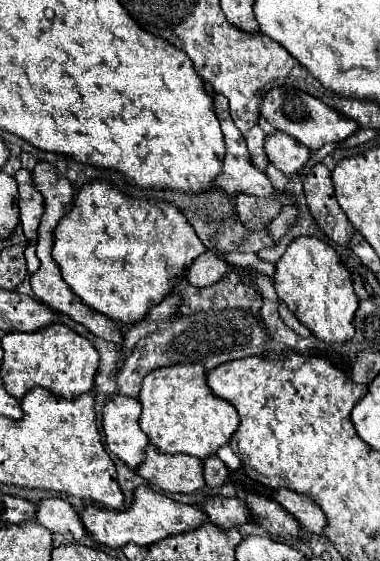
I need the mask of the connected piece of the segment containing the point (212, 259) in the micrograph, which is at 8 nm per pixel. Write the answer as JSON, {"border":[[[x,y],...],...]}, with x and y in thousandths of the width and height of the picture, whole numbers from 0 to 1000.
{"border":[[[542,440],[542,447],[505,469],[505,476],[495,480],[495,501],[500,501],[500,508],[511,508],[511,512],[553,512],[553,508],[563,508],[563,504],[574,504],[574,501],[584,501],[584,494],[595,490],[595,487],[605,487],[605,483],[616,483],[626,494],[632,494],[632,501],[642,504],[642,508],[663,508],[658,501],[658,490],[653,487],[642,487],[632,476],[621,476],[621,472],[605,472],[584,455],[574,455],[579,447],[574,444],[563,444],[563,440]]]}

